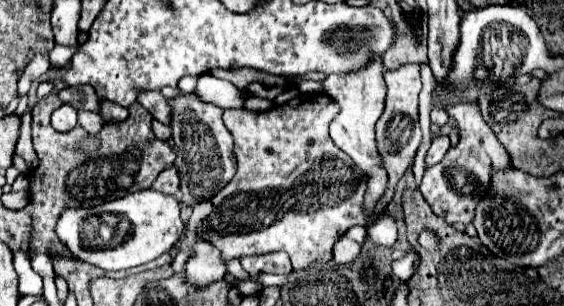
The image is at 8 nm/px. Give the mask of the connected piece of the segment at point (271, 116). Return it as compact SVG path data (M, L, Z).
M301 93L299 97L291 99L289 103L285 105L279 105L279 107L273 107L269 111L263 111L263 113L251 113L247 109L227 109L223 113L223 121L225 121L225 127L231 131L233 139L235 139L235 155L237 155L237 173L235 177L231 179L231 183L227 183L213 199L209 201L203 201L199 205L193 207L193 213L191 217L187 219L185 223L185 237L179 239L177 243L177 249L179 251L187 251L191 253L193 251L193 245L197 241L197 235L201 235L205 241L209 241L213 247L217 247L221 251L221 259L223 261L229 261L229 259L239 259L243 255L261 255L261 253L271 253L271 251L285 251L289 257L291 257L291 263L293 263L293 269L305 269L309 267L311 263L315 261L331 261L333 255L333 245L335 241L347 231L351 229L353 225L367 225L369 219L367 219L367 211L365 211L365 191L367 191L367 175L363 171L359 171L359 167L351 161L349 155L345 155L329 137L329 123L335 119L335 115L339 113L339 105L333 103L333 99L325 97L323 93Z

